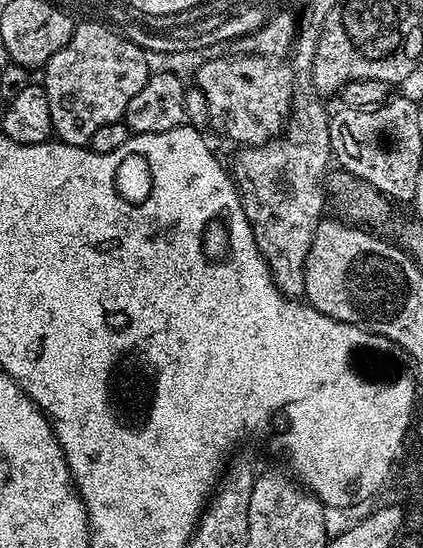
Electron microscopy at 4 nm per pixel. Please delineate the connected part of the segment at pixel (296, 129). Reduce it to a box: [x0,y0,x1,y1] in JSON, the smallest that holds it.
[230,91,330,299]

